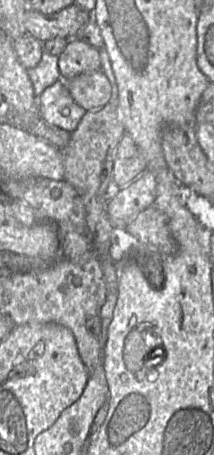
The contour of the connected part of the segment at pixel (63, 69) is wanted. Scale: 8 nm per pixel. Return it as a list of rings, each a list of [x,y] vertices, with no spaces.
[[[78,38],[68,40],[59,56],[59,70],[63,80],[70,80],[80,74],[101,70],[99,50]]]

